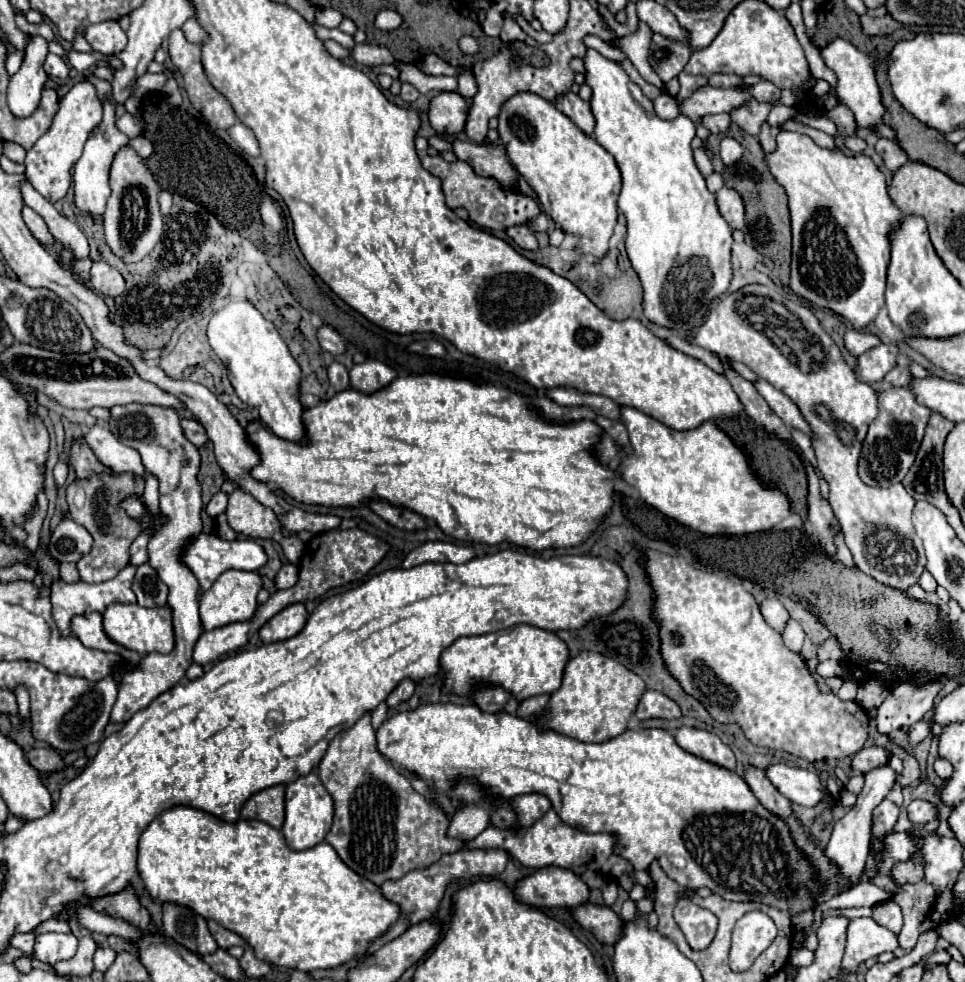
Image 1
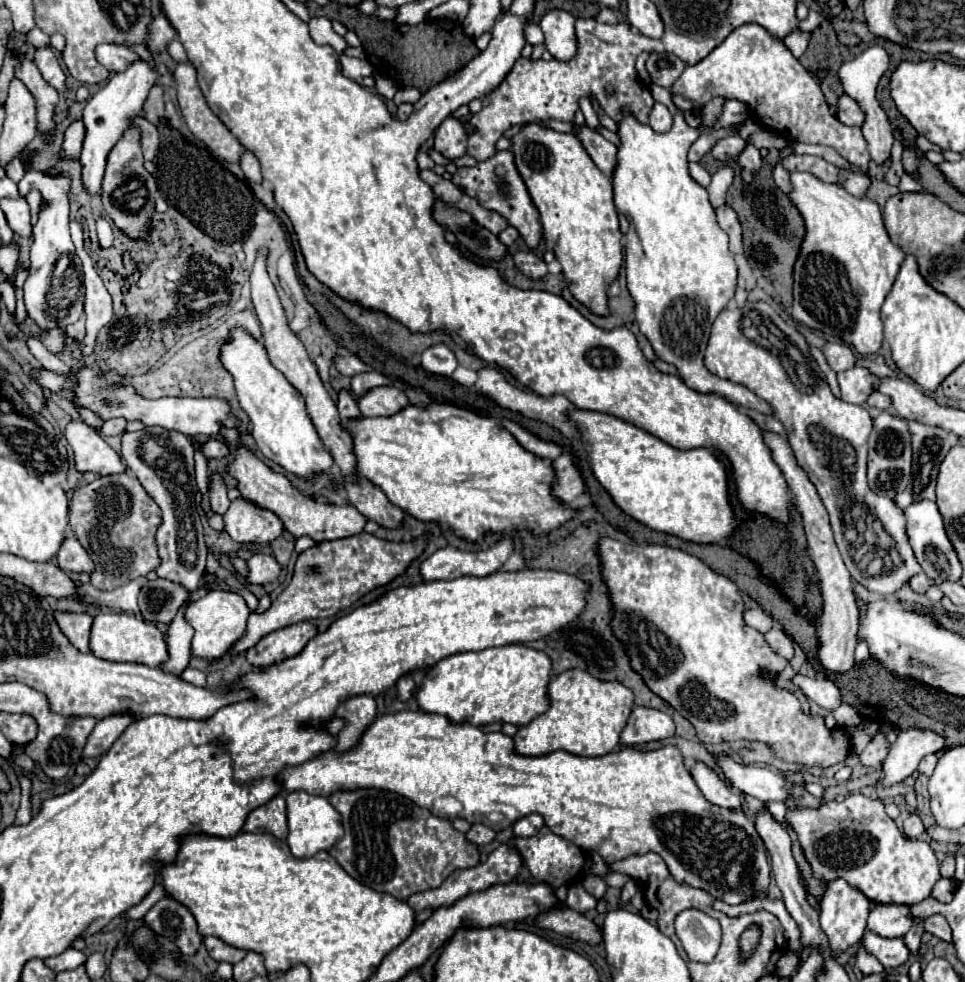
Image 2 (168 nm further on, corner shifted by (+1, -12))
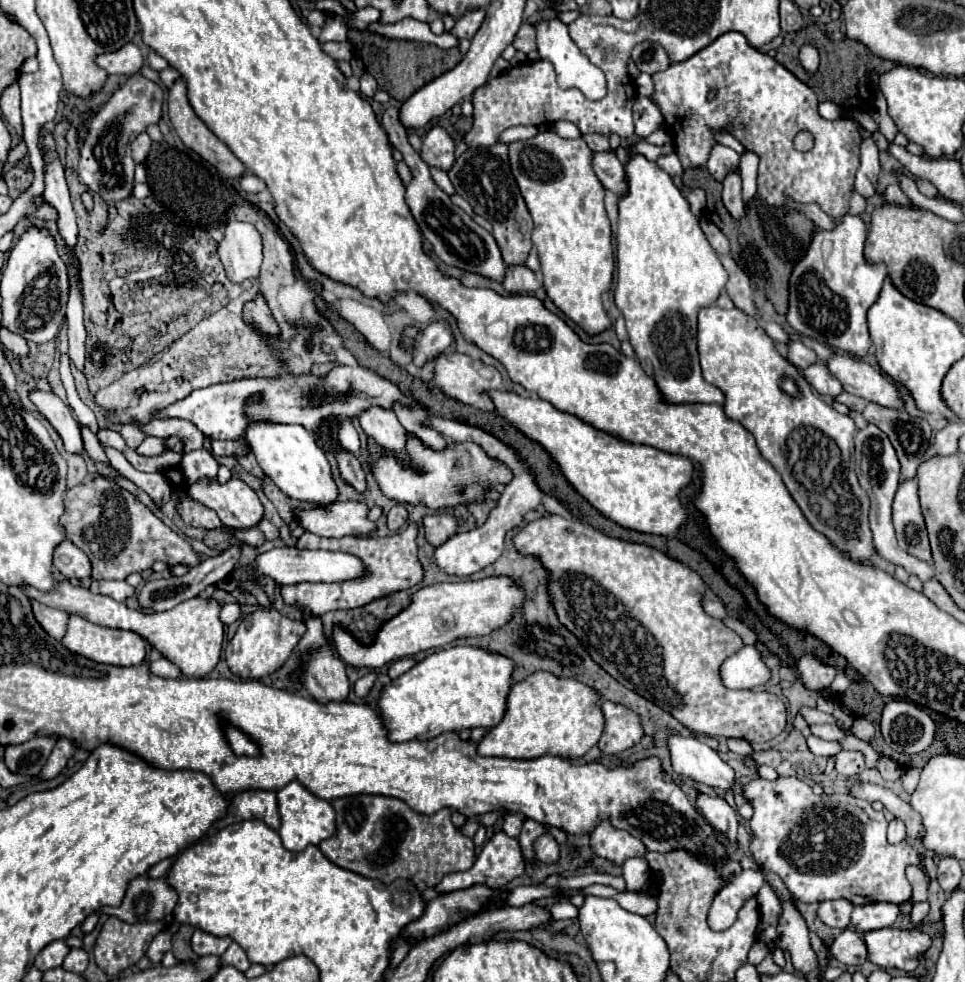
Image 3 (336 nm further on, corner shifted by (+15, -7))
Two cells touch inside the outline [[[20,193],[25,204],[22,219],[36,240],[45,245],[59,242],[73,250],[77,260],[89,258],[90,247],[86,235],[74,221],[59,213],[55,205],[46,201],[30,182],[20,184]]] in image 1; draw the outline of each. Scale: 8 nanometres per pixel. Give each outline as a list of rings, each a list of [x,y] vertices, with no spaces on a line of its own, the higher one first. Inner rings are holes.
[[[25,181],[20,184],[20,193],[24,204],[42,216],[55,243],[59,242],[63,247],[73,250],[77,260],[89,258],[90,247],[86,235],[74,221],[68,220],[59,213],[55,205],[46,201],[30,182]]]
[[[24,205],[21,216],[29,232],[31,232],[36,240],[39,240],[39,242],[45,245],[55,244],[55,239],[50,234],[48,225],[46,225],[46,222],[44,222],[40,214],[32,210],[29,206]]]

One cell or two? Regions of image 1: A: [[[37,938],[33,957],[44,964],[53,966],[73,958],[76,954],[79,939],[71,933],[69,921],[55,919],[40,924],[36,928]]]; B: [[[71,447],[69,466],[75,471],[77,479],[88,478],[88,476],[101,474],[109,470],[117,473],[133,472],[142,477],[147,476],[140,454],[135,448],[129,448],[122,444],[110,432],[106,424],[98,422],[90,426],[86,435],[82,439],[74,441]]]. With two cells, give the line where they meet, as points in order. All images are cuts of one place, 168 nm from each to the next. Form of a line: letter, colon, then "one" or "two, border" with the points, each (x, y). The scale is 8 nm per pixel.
A: two, border (70, 933), (47, 931), (37, 934)
B: two, border (82, 438), (92, 453), (109, 469)

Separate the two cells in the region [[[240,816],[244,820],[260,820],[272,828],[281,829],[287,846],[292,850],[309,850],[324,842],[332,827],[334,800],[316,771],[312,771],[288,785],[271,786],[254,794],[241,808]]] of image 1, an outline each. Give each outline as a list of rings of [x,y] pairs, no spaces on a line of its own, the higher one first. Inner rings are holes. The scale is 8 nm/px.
[[[316,771],[285,785],[285,820],[281,832],[290,849],[309,850],[324,842],[334,819],[334,800],[323,786]]]
[[[285,785],[271,786],[254,794],[240,812],[241,819],[260,820],[282,829],[285,820]]]

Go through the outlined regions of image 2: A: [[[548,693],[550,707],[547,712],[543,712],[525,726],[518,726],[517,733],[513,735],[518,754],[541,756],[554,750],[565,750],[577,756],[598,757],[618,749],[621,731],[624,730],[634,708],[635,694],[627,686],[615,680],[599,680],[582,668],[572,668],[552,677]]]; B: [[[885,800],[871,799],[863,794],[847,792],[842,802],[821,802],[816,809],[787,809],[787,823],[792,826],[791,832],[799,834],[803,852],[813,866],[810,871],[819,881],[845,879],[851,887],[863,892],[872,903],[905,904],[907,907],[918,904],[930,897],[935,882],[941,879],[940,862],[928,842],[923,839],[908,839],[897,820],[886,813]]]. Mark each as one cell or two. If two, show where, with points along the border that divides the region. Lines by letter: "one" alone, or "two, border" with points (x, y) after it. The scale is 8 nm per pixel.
A: one
B: one

